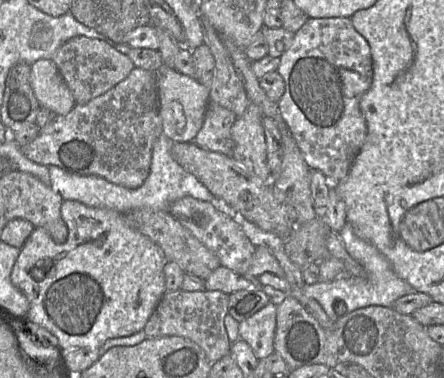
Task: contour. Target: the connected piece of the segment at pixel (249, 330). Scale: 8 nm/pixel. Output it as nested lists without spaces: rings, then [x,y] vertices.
[[[270,302],[251,317],[239,322],[239,338],[252,348],[258,360],[274,352],[276,311],[276,305]]]

